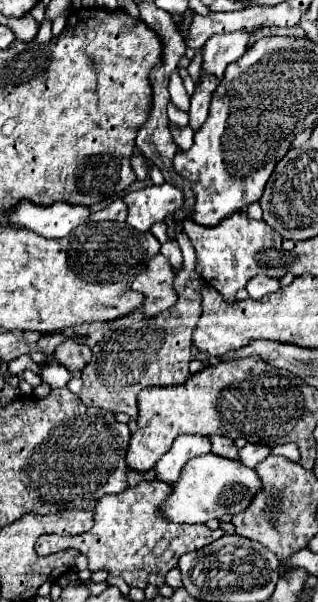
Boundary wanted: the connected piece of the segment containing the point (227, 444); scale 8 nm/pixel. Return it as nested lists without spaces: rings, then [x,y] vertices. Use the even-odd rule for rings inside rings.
[[[212,435],[210,443],[212,443],[212,453],[228,457],[228,459],[238,459],[238,447],[234,445],[232,439],[224,435]]]

